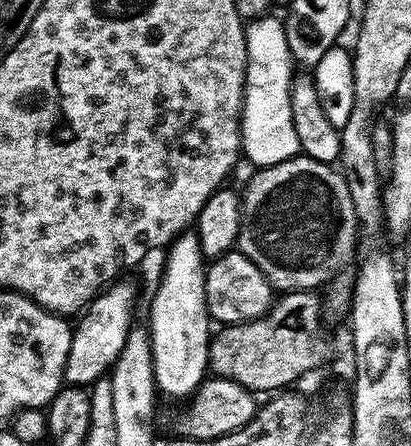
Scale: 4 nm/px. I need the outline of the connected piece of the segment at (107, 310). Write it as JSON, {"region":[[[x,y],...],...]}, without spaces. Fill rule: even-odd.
{"region":[[[112,283],[96,294],[83,310],[81,319],[72,329],[70,355],[64,368],[64,379],[69,385],[87,386],[97,380],[100,368],[111,370],[123,351],[129,330],[134,325],[132,320],[132,300],[136,293],[128,285]],[[108,289],[108,290],[107,290]],[[84,317],[84,318],[83,318]]]}

